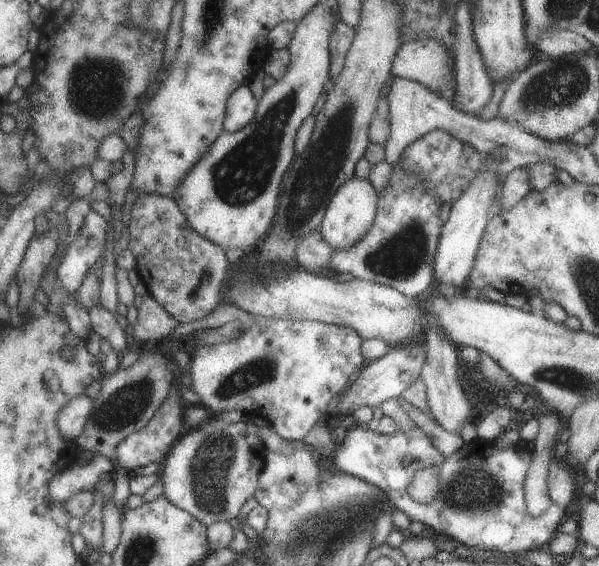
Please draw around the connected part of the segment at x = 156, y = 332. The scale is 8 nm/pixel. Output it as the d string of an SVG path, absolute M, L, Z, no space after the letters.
M148 295L141 301L141 307L137 310L136 321L133 325L131 336L144 343L146 340L161 341L168 337L177 323L171 315L165 311Z

